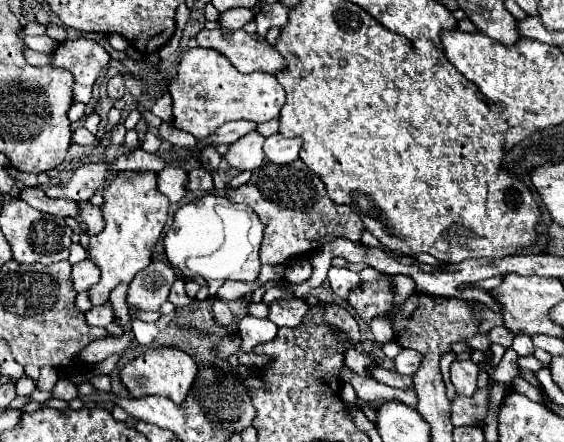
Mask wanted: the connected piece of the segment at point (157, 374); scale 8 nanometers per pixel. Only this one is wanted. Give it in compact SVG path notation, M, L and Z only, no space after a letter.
M147 349L145 355L125 363L125 367L121 369L121 381L131 391L133 397L163 395L177 405L185 403L185 399L195 383L195 377L197 377L195 361L179 349Z

